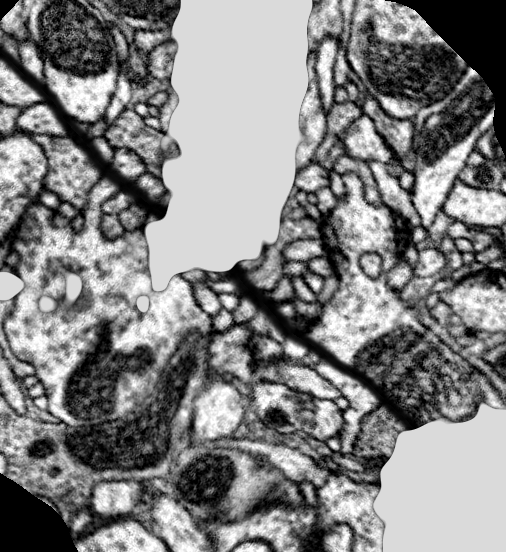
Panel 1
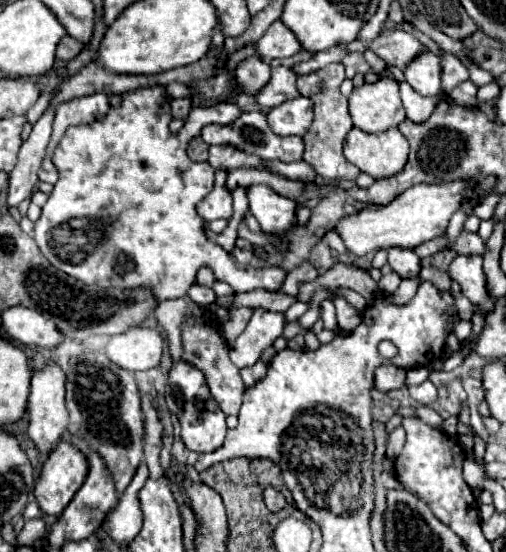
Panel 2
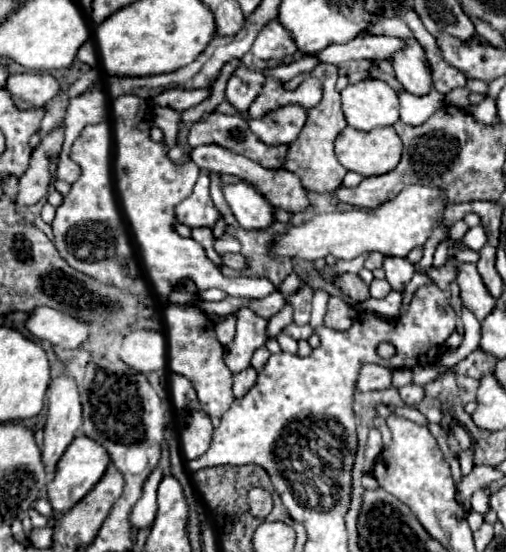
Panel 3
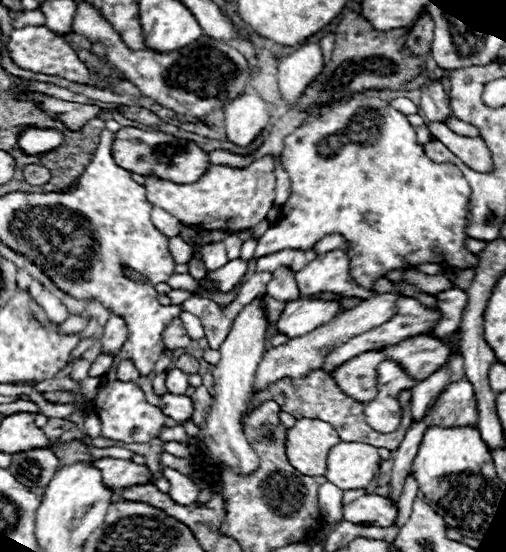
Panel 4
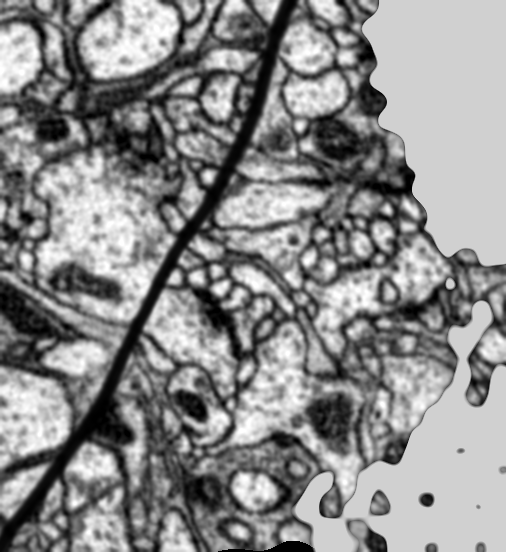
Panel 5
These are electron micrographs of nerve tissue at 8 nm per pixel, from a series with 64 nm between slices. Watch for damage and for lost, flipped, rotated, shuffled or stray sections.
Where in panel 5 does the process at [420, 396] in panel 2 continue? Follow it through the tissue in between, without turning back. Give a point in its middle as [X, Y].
[406, 345]

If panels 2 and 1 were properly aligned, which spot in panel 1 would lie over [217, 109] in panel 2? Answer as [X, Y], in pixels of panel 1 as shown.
[98, 186]

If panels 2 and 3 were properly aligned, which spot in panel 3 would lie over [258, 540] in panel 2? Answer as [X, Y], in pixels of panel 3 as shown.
[242, 543]

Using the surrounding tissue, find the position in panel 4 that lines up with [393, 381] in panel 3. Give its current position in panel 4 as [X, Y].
[99, 362]

